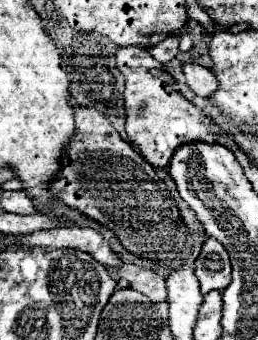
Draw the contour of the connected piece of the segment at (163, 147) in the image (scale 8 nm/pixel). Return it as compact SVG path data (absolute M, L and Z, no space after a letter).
M123 46L117 48L117 68L125 76L125 110L127 110L127 122L125 130L129 138L139 146L141 154L147 158L149 164L155 166L167 166L173 150L185 142L203 140L203 142L217 142L215 136L209 132L207 124L213 122L213 118L205 118L203 110L193 106L189 100L185 100L171 84L159 76L153 76L152 68L167 70L167 66L157 61L149 54L149 50L141 50L137 46Z

